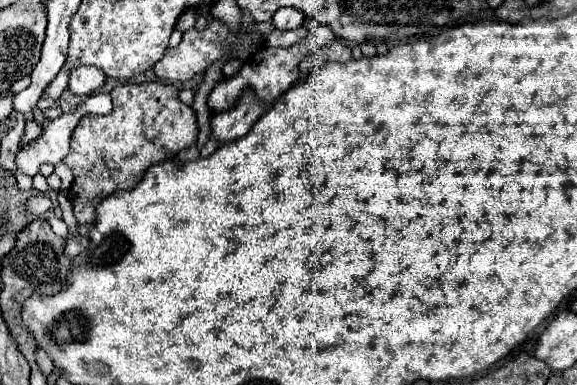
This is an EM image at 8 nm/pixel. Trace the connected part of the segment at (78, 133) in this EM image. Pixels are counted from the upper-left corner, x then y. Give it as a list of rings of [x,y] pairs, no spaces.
[[[167,83],[117,85],[111,91],[113,111],[109,115],[85,115],[71,133],[71,151],[65,165],[73,171],[73,185],[67,193],[75,219],[95,223],[95,207],[115,191],[133,189],[147,167],[177,155],[197,141],[195,111],[181,103],[177,89]]]

